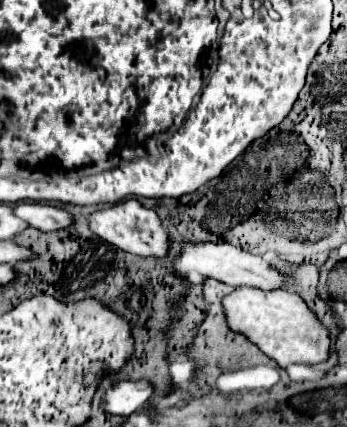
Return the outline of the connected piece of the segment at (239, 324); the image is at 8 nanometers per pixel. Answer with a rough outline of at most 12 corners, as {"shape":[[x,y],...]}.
{"shape":[[237,289],[227,323],[283,369],[329,359],[331,337],[289,291]]}

